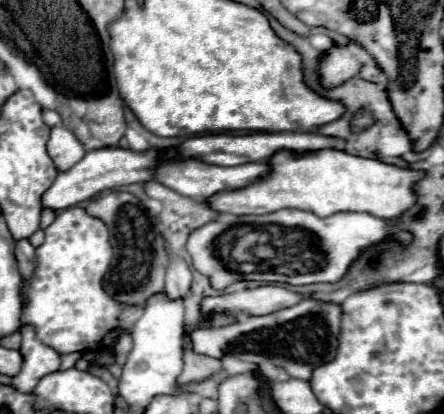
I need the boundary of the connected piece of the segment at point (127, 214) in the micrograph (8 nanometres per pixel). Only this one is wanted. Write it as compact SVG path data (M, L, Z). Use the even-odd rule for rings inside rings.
M119 190L101 192L97 198L85 202L85 210L95 218L101 218L111 232L111 246L115 256L103 282L105 290L125 304L143 306L145 298L149 298L149 294L157 294L157 290L163 290L165 284L167 250L157 230L157 222L149 216L139 198Z

